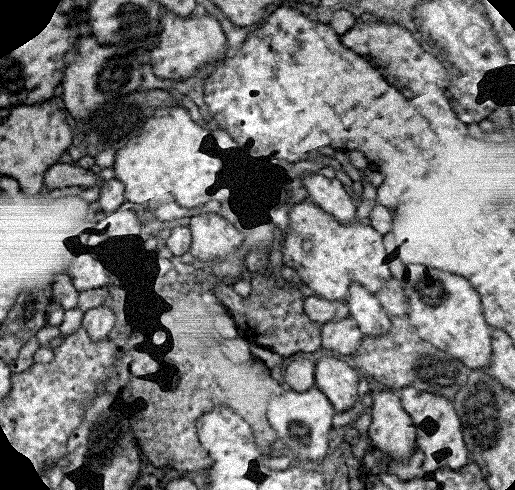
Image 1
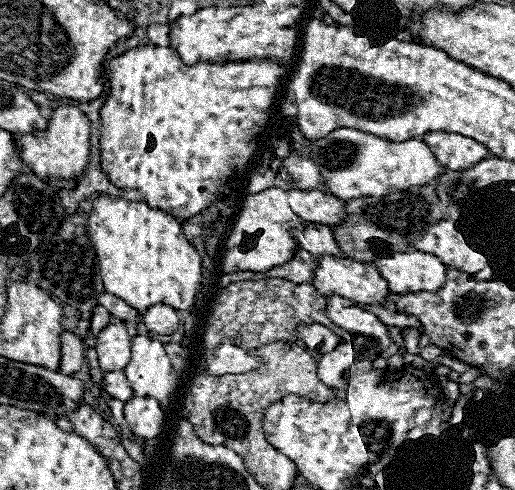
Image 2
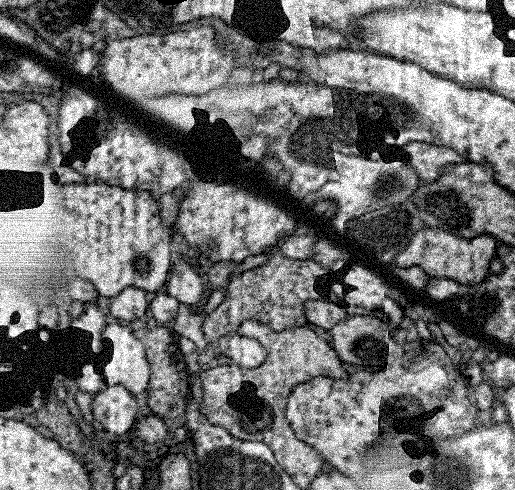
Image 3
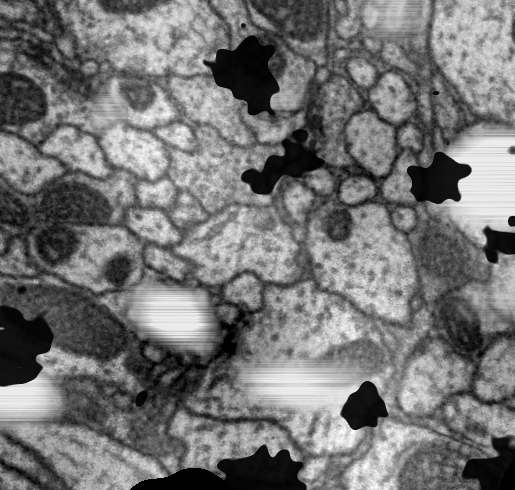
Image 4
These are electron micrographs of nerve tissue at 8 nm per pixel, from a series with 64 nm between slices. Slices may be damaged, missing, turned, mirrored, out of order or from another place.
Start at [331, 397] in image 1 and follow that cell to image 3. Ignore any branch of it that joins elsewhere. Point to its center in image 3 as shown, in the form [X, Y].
[366, 287]

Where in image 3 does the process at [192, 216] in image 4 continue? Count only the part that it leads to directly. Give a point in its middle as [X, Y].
[300, 245]

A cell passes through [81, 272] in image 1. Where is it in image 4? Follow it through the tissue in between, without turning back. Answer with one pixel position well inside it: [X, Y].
[393, 101]

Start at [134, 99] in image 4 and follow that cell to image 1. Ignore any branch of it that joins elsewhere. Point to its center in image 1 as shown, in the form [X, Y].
[303, 422]

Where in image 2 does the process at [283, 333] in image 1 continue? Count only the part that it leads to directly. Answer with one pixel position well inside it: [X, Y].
[256, 313]

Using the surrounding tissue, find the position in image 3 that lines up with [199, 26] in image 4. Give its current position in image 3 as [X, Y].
[318, 428]

